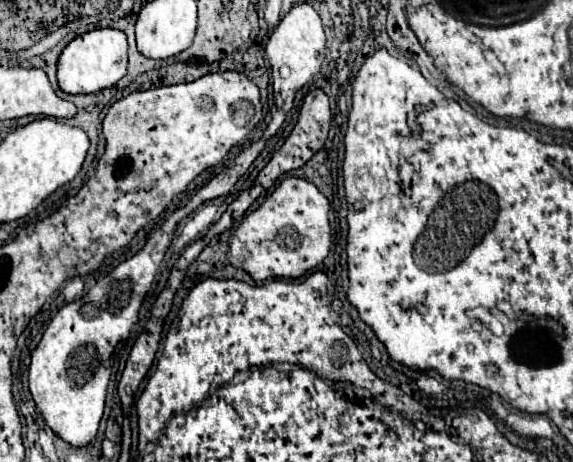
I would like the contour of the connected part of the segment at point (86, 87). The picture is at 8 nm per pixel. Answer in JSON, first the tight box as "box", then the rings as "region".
{"box":[58,29,128,93],"region":[[[94,29],[74,37],[58,59],[58,85],[64,93],[96,93],[116,85],[128,67],[126,35],[118,29]]]}

